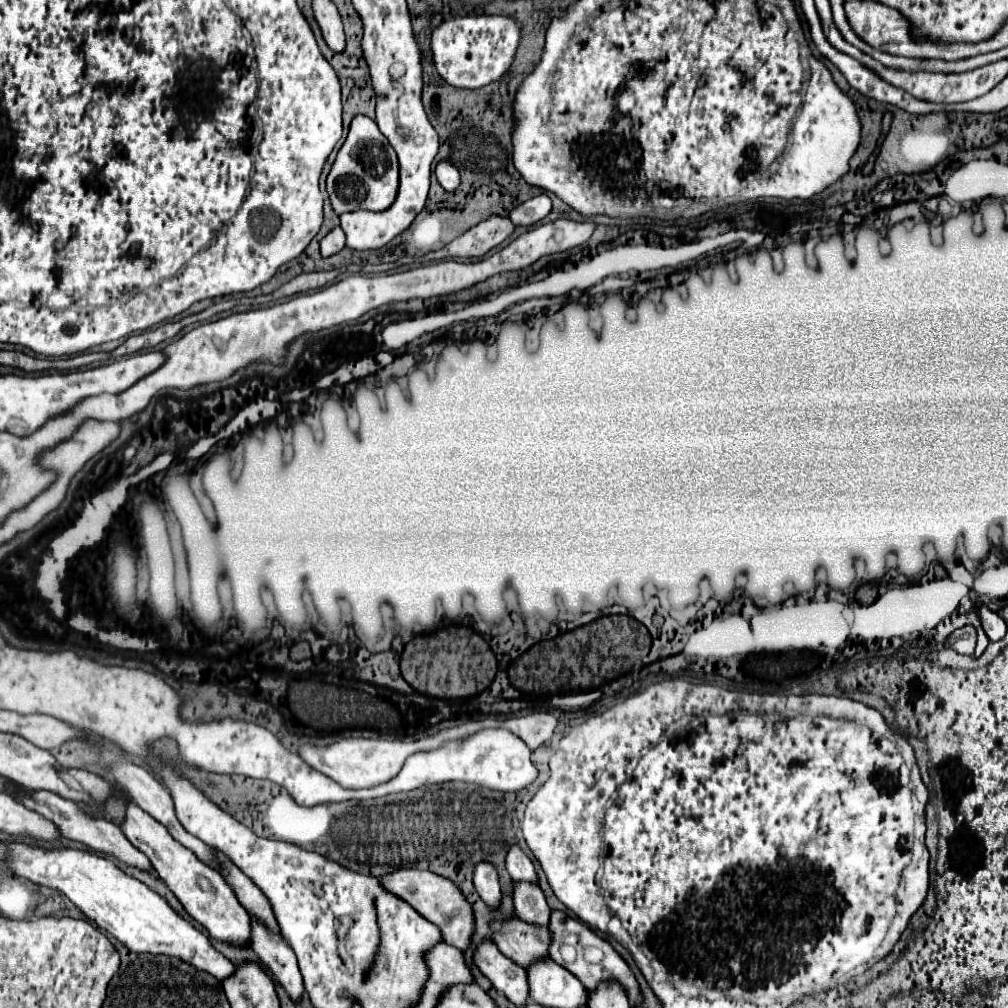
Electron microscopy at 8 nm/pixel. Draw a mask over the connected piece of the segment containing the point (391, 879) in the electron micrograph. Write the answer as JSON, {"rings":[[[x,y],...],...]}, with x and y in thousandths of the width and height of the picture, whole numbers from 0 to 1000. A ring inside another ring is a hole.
{"rings":[[[394,863],[390,867],[380,869],[378,875],[384,883],[406,895],[418,909],[434,917],[439,925],[439,935],[459,944],[465,940],[467,931],[471,927],[471,909],[469,909],[469,899],[459,889],[455,879],[443,875],[443,871],[436,871],[436,867],[428,867],[426,863]]]}

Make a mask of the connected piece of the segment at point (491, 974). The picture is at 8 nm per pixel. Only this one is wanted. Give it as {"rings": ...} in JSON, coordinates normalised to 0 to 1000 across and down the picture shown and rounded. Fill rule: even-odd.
{"rings":[[[489,935],[477,937],[469,946],[469,954],[511,998],[521,998],[525,994],[525,978],[521,970],[523,964],[501,950]]]}

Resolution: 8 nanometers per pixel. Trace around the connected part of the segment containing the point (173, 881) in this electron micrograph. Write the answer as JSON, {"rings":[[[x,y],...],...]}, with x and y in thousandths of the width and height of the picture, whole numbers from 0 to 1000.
{"rings":[[[130,794],[124,796],[124,813],[118,815],[118,821],[126,829],[126,833],[138,841],[146,851],[150,853],[154,865],[158,871],[162,871],[164,879],[176,889],[176,893],[184,899],[186,907],[193,911],[201,921],[205,921],[207,929],[223,935],[233,940],[243,940],[249,935],[249,913],[245,903],[237,897],[231,883],[225,879],[221,869],[217,869],[209,859],[197,855],[189,843],[186,843],[182,837],[178,837],[166,821],[156,815],[150,808],[142,806],[138,800],[134,800]]]}

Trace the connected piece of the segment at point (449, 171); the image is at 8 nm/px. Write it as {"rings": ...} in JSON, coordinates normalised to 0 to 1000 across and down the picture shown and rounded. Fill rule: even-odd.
{"rings":[[[438,159],[432,167],[434,179],[441,188],[451,188],[455,185],[455,169],[451,165],[447,165],[447,161]]]}

